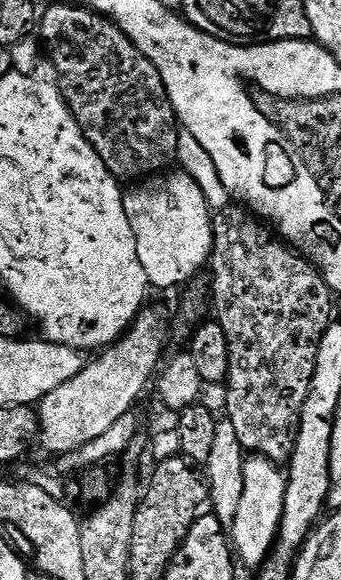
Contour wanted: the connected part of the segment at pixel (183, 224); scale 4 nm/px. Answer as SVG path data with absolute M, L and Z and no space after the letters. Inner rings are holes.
M176 170L150 175L124 191L126 221L130 221L130 229L134 229L138 261L142 261L142 269L146 269L146 277L153 288L183 288L209 266L212 258L213 208L200 188L199 178Z

